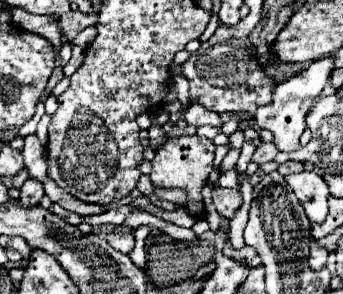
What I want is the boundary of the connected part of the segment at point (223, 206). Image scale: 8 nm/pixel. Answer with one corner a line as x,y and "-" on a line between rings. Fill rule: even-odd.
216,186
212,190
212,200
214,200
214,206
216,206
218,214
222,214
226,218
232,218
234,210
242,204
242,194
238,190

